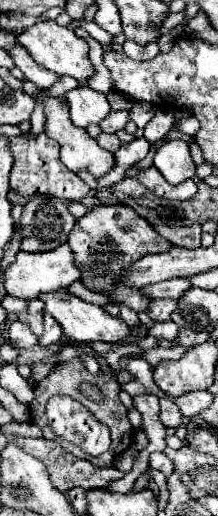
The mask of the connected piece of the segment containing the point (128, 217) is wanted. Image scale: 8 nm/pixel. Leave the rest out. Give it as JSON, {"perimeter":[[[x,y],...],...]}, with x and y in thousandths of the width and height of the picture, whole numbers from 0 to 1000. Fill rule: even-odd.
{"perimeter":[[[454,395],[408,403],[399,415],[344,430],[344,442],[317,453],[307,473],[335,484],[353,519],[372,523],[381,554],[427,566],[463,566],[509,585],[573,589],[619,605],[665,605],[683,593],[683,578],[656,570],[656,558],[592,554],[564,547],[583,519],[601,519],[628,504],[647,504],[674,492],[784,484],[784,473],[757,461],[739,461],[665,422],[647,422],[610,403],[564,395],[537,399]],[[500,554],[528,558],[491,562]]]}

